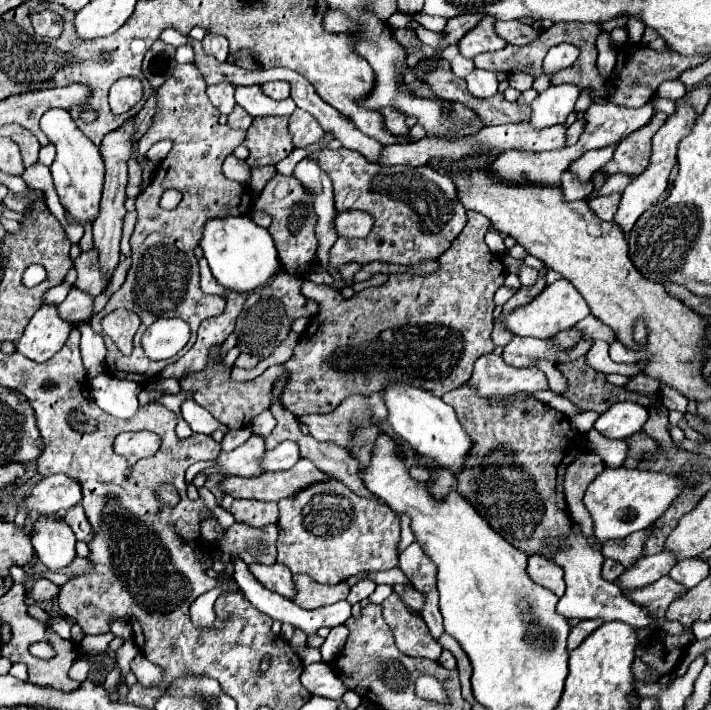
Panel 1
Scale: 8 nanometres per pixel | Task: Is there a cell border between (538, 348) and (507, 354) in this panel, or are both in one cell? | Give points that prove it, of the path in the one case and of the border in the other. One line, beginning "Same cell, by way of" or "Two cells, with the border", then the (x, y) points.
Same cell, by way of (521, 349)

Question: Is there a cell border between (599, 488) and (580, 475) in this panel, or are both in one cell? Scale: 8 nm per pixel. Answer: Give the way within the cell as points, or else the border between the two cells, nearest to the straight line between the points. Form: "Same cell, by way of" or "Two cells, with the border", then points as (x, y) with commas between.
Two cells, with the border (595, 545), (593, 519), (584, 505), (583, 498), (588, 485), (606, 467)

